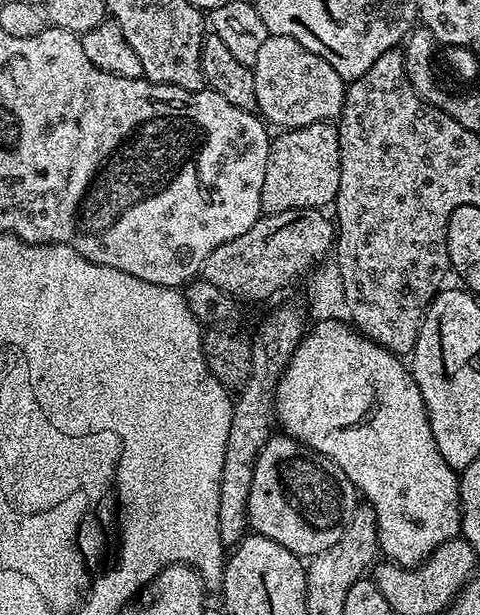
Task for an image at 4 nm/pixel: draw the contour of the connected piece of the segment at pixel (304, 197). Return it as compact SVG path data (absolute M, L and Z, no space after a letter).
M332 123L312 124L282 131L272 137L267 158L267 174L263 174L261 207L266 213L320 208L332 205L339 190L339 138Z

